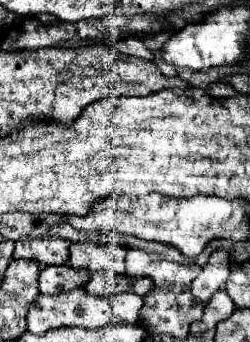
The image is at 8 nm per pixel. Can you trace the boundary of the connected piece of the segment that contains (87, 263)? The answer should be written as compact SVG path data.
M81 241L69 247L69 265L77 269L87 269L87 271L103 269L109 273L123 273L125 253L127 253L127 247L121 247L121 245Z

